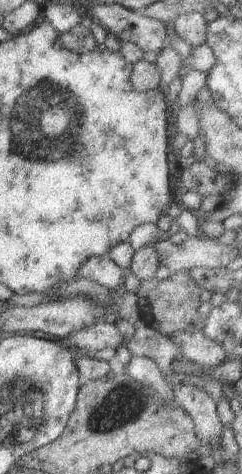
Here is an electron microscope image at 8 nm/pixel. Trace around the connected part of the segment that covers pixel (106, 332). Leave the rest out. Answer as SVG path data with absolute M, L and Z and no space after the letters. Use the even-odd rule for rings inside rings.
M112 321L97 322L88 329L75 331L67 336L68 341L74 344L73 349L97 351L103 348L116 350L123 345L123 335Z

